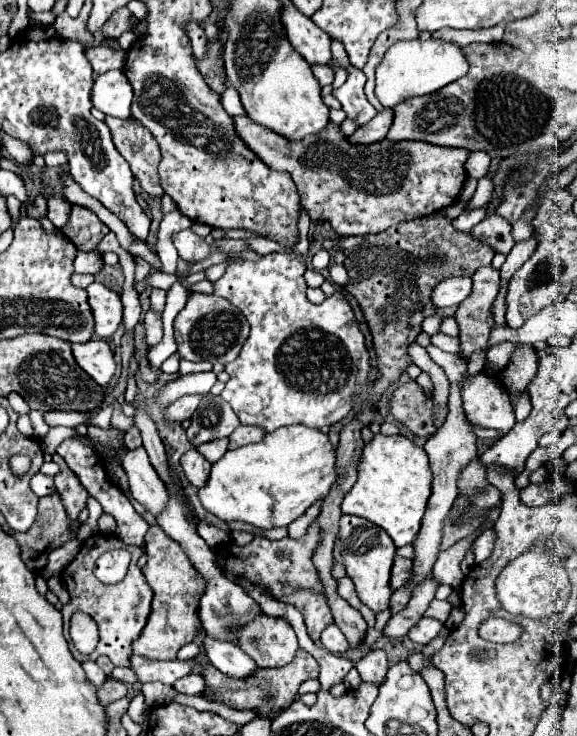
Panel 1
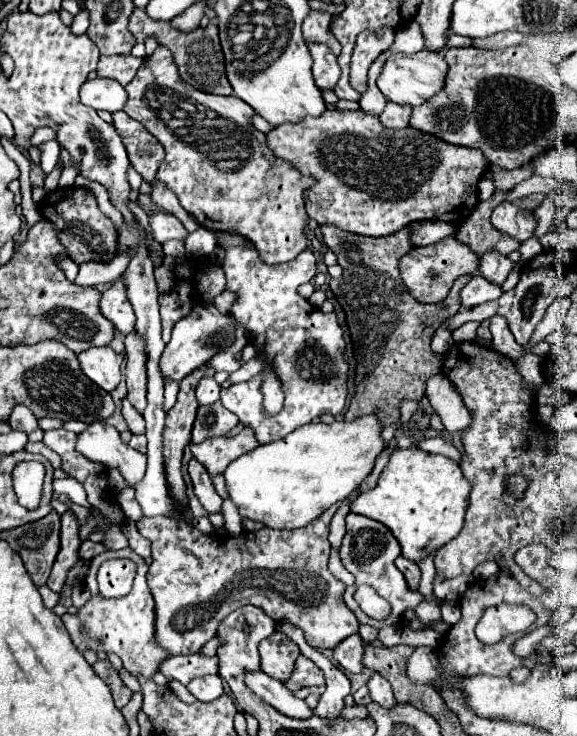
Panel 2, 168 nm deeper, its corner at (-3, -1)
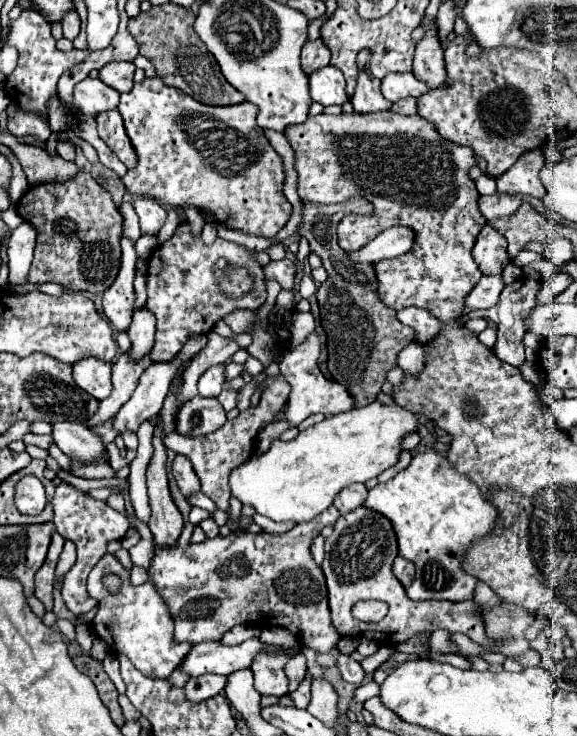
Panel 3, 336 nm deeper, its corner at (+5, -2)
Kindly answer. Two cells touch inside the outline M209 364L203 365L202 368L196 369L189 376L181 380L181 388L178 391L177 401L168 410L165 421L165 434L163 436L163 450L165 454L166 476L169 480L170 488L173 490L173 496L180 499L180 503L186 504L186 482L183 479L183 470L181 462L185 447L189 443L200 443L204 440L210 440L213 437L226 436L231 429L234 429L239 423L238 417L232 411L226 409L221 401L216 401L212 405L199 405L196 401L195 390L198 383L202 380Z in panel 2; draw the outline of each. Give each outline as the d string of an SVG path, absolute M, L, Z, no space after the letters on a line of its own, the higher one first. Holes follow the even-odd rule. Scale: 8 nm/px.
M209 364L203 365L202 368L196 369L189 376L181 380L181 388L178 391L177 401L168 410L165 421L165 434L163 436L163 450L165 454L166 476L169 480L170 488L173 490L173 496L180 499L180 503L186 504L186 482L183 479L183 470L181 470L181 462L185 447L189 446L192 438L193 423L196 420L198 401L196 401L195 390L198 383L202 380Z
M221 401L212 405L199 405L193 423L191 442L197 444L213 437L226 436L238 423L238 417L226 409Z

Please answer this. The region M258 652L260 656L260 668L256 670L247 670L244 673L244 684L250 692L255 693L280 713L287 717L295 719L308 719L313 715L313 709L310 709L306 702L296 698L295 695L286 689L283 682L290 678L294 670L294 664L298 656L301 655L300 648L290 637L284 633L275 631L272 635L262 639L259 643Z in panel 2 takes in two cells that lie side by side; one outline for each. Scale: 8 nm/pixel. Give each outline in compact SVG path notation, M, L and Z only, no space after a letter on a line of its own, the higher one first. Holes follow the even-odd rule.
M275 631L259 643L260 668L277 681L285 682L301 655L300 648L290 637Z
M261 668L256 670L247 670L244 673L244 684L250 692L255 693L280 713L287 717L295 719L308 719L313 715L313 709L310 709L306 702L296 698L295 695L286 689L283 682L277 681L264 673Z

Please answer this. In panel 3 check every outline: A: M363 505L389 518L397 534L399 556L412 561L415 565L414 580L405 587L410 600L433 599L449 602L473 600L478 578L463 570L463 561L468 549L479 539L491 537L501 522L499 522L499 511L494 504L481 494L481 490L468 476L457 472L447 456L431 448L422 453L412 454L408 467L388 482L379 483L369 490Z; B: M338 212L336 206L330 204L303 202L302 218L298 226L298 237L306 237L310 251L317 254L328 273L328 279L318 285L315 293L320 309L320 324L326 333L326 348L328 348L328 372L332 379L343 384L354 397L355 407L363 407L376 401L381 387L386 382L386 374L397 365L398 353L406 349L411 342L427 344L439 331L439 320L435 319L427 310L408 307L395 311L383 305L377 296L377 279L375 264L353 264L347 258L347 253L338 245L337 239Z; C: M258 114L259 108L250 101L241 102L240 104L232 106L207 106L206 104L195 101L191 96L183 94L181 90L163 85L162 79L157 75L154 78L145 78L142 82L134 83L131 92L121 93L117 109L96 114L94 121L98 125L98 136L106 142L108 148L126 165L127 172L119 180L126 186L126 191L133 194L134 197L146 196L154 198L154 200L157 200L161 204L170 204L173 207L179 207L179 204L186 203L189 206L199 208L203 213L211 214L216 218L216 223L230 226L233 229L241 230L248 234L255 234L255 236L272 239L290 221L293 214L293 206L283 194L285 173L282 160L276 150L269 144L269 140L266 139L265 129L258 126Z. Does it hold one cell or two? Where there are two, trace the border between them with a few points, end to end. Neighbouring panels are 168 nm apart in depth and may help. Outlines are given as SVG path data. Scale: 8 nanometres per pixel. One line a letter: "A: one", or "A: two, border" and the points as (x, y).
A: one
B: two, border (396, 311), (395, 316), (413, 331), (414, 340)
C: two, border (117, 109), (136, 158), (133, 166), (127, 169)

